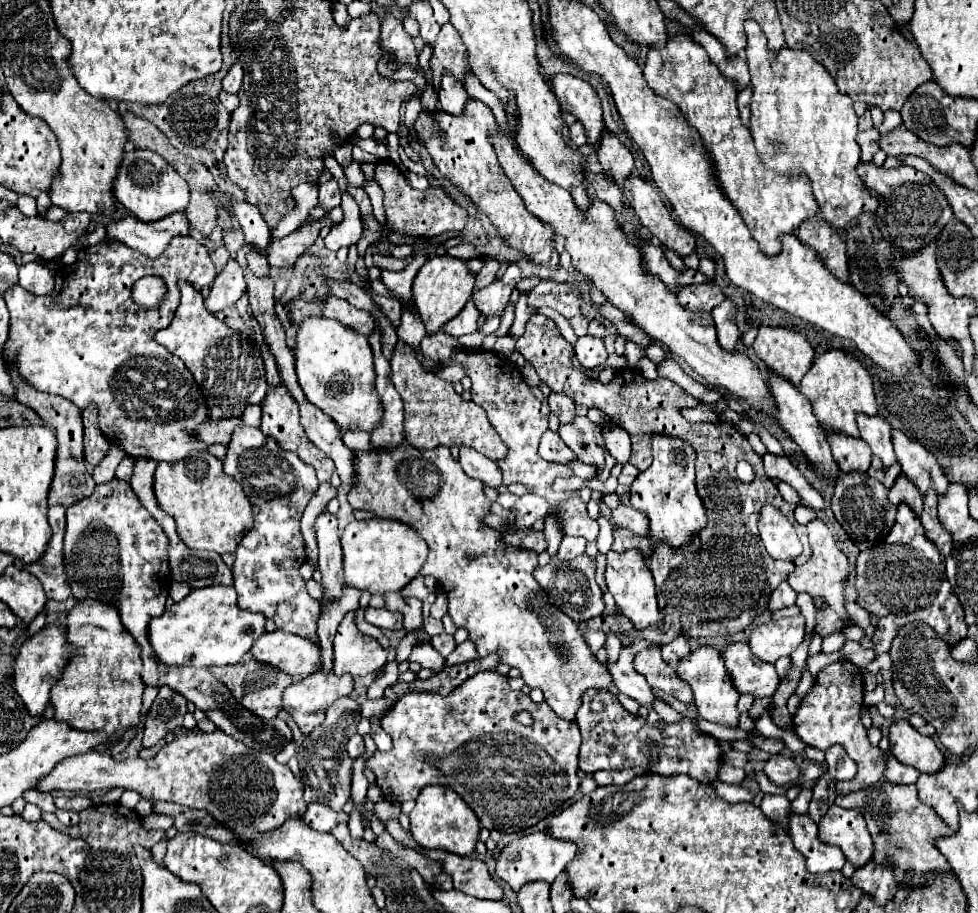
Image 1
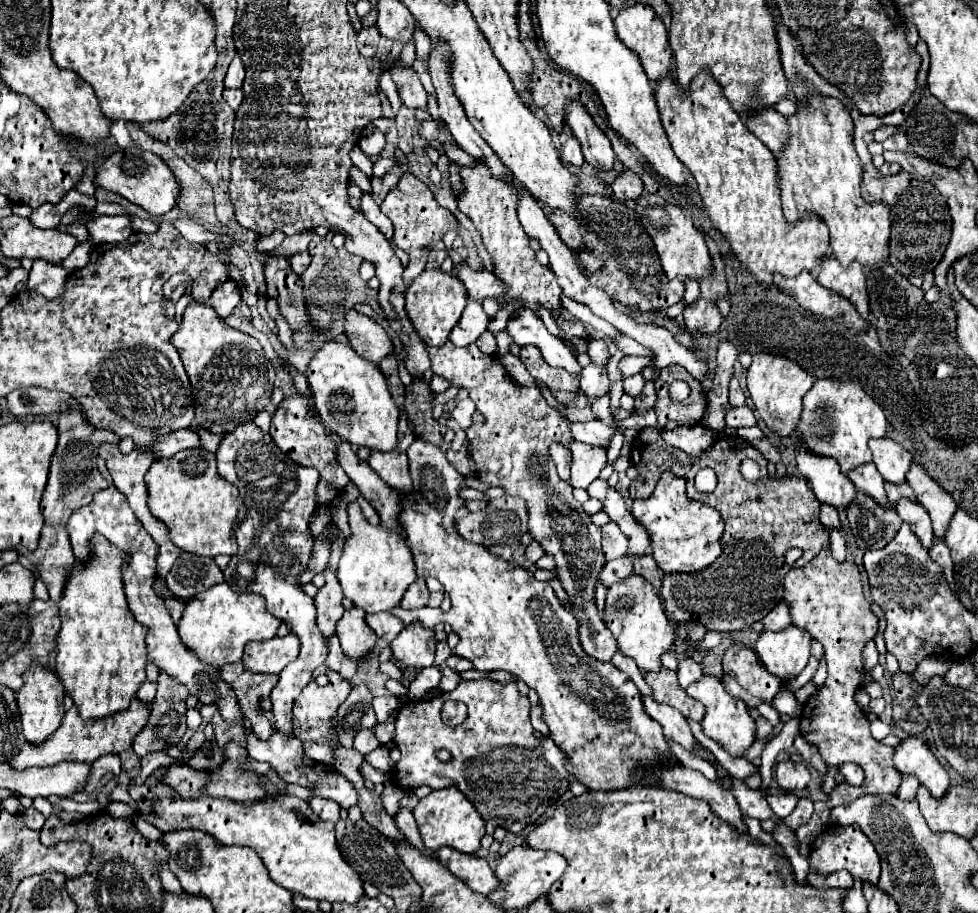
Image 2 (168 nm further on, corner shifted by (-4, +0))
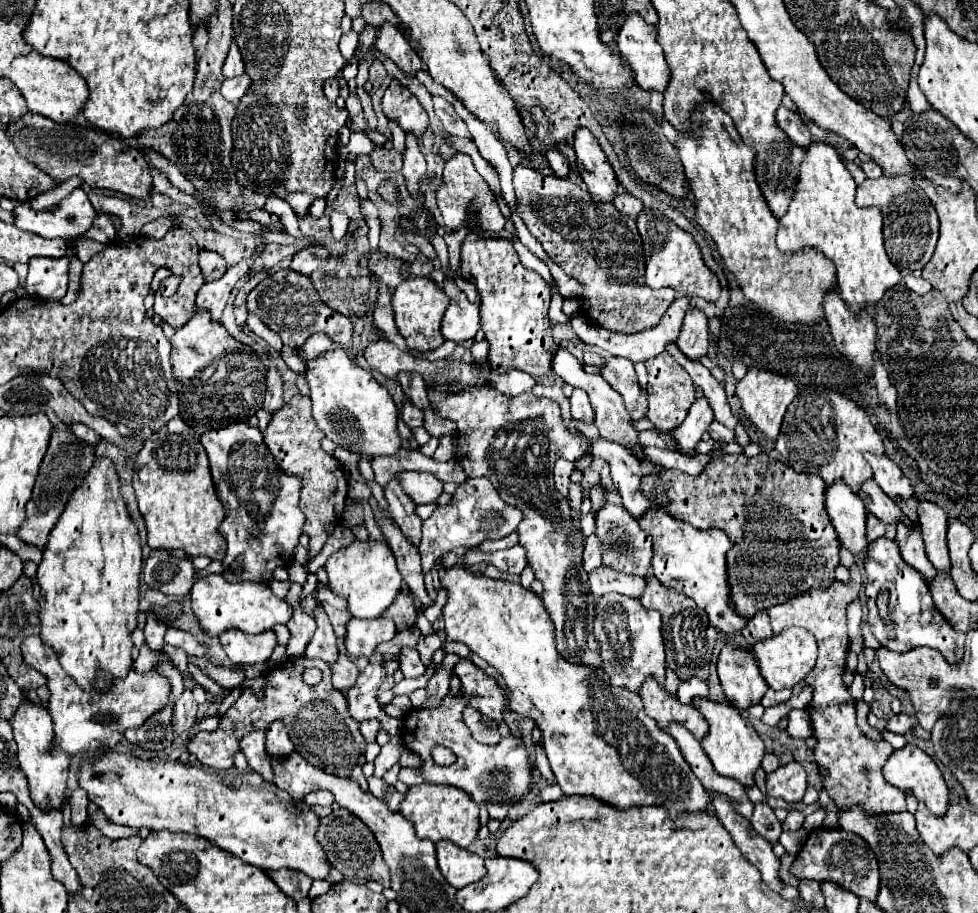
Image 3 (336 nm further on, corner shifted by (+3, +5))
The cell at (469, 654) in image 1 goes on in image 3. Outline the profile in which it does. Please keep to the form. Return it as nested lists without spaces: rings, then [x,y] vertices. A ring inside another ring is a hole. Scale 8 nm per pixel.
[[[445,654],[441,668],[433,674],[433,678],[427,684],[429,690],[429,700],[423,706],[439,706],[439,702],[443,700],[443,696],[449,692],[449,682],[453,676],[453,668],[461,658],[457,654]]]

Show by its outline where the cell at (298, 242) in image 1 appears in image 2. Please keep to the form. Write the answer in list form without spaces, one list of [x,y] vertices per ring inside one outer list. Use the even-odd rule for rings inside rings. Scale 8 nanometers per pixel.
[[[302,251],[302,253],[296,253],[296,255],[290,257],[290,265],[292,265],[292,269],[294,269],[298,275],[302,275],[302,273],[306,271],[306,267],[310,265],[310,261],[312,261],[312,257],[310,257],[308,251]]]

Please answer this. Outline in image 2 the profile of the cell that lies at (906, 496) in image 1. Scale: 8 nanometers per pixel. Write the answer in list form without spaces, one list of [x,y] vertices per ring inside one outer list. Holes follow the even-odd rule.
[[[902,499],[896,503],[896,511],[904,523],[910,525],[912,533],[918,537],[922,547],[928,551],[932,547],[932,523],[928,519],[928,513],[920,503],[910,503],[908,499]]]

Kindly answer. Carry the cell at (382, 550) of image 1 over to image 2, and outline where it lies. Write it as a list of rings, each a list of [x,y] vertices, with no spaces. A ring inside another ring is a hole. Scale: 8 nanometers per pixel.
[[[356,501],[348,503],[348,521],[352,537],[344,543],[344,551],[336,569],[336,577],[344,595],[366,613],[380,613],[398,607],[404,591],[416,581],[416,565],[406,539],[380,525],[372,527],[364,519]]]

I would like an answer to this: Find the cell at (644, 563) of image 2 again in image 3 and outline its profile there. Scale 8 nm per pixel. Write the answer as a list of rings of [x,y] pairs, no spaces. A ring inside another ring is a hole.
[[[645,576],[645,582],[645,592],[639,600],[645,608],[657,610],[663,616],[663,640],[669,668],[675,670],[679,680],[685,680],[689,676],[699,676],[701,680],[707,680],[717,630],[711,626],[705,610],[697,608],[697,604],[693,604],[693,600],[685,594],[679,594],[673,588],[665,588],[661,582],[657,582],[655,576]]]

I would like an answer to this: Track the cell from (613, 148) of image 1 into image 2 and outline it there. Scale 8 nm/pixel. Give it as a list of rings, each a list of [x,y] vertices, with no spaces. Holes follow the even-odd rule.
[[[624,169],[618,173],[616,181],[610,185],[612,191],[614,191],[614,197],[622,203],[622,201],[636,201],[642,193],[644,193],[644,187],[642,187],[642,181],[636,173]]]

